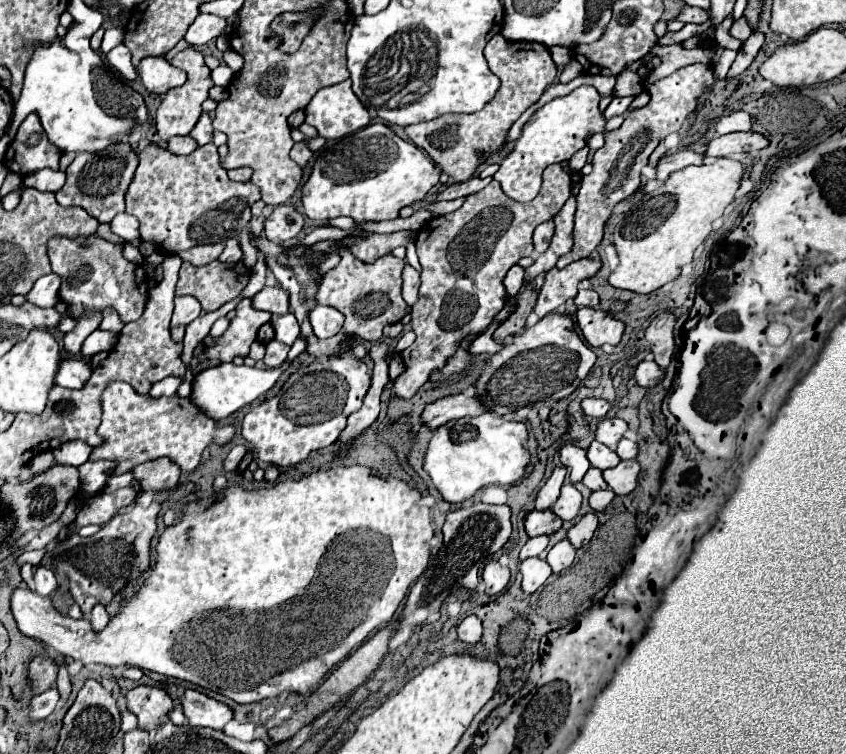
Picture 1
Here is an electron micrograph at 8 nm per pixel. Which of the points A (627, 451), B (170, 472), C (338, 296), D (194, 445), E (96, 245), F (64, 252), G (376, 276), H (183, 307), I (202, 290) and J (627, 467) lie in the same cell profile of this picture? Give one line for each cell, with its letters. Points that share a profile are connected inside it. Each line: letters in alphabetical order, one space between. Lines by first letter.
A
B
C G
D
E F
H
I
J

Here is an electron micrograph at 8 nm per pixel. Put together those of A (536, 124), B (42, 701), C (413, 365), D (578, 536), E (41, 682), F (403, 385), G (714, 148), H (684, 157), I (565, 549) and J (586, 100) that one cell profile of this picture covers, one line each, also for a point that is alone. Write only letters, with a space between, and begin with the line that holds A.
A J
B
C F
D
E
G
H
I

